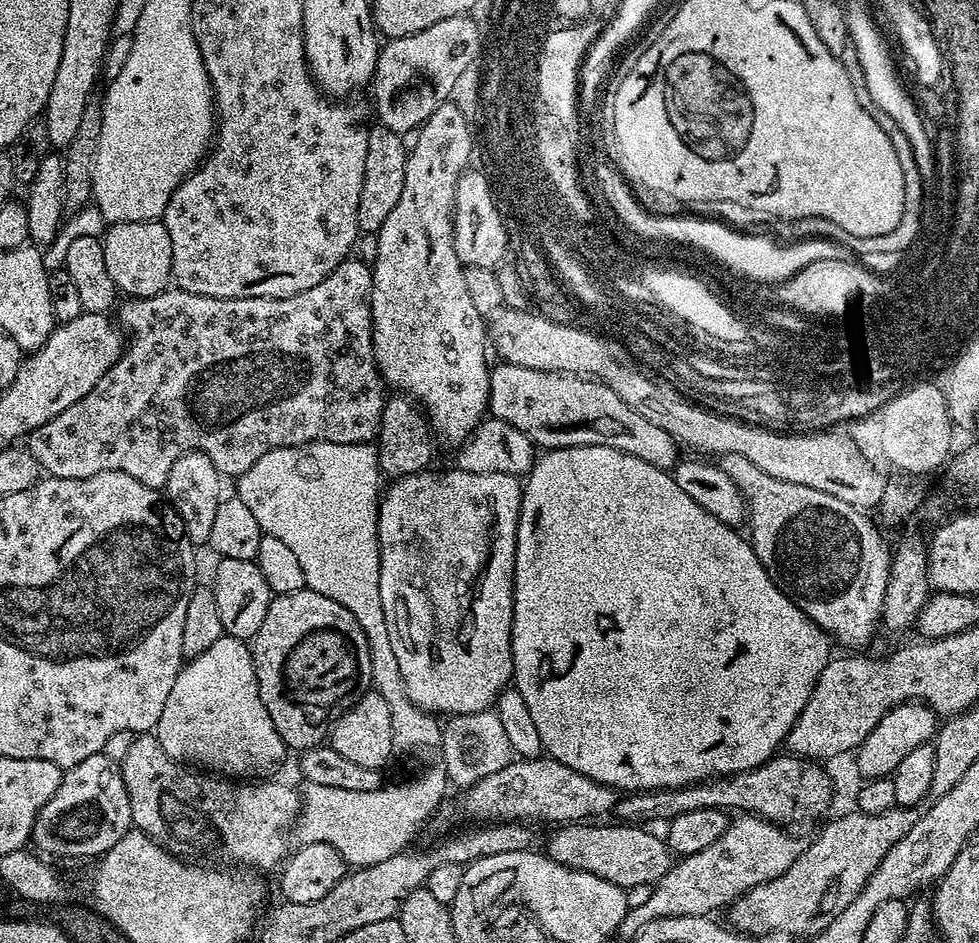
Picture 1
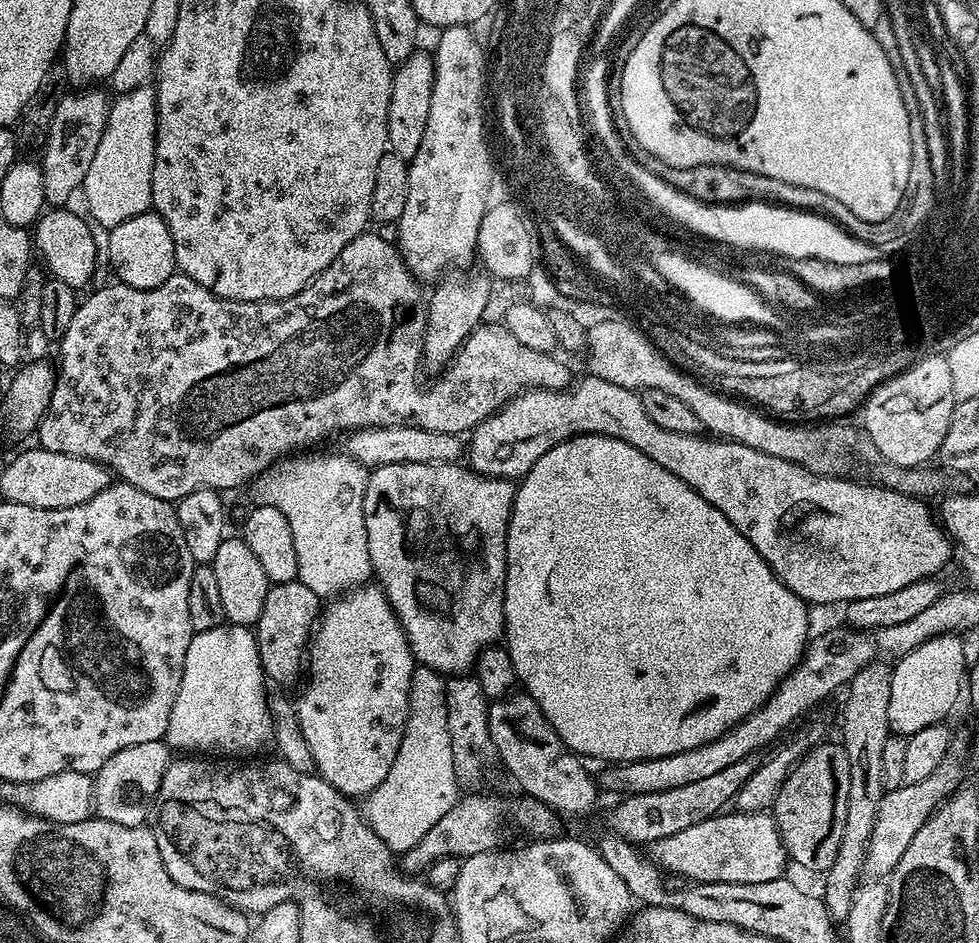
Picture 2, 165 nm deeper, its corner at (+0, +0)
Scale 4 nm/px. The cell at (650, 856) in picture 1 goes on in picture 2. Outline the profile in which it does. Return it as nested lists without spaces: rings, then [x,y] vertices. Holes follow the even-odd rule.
[[[728,810],[654,842],[650,845],[650,859],[657,868],[677,872],[688,882],[745,884],[781,879],[786,853],[771,815]]]

